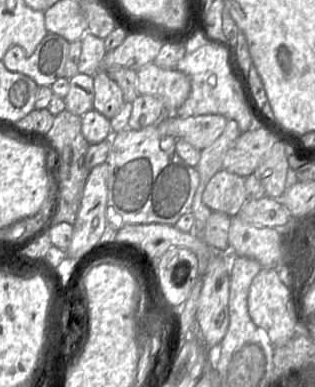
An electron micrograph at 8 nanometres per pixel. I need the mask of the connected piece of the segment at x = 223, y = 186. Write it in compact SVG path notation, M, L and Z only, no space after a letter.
M220 169L207 183L202 200L213 212L236 217L247 200L245 178Z

